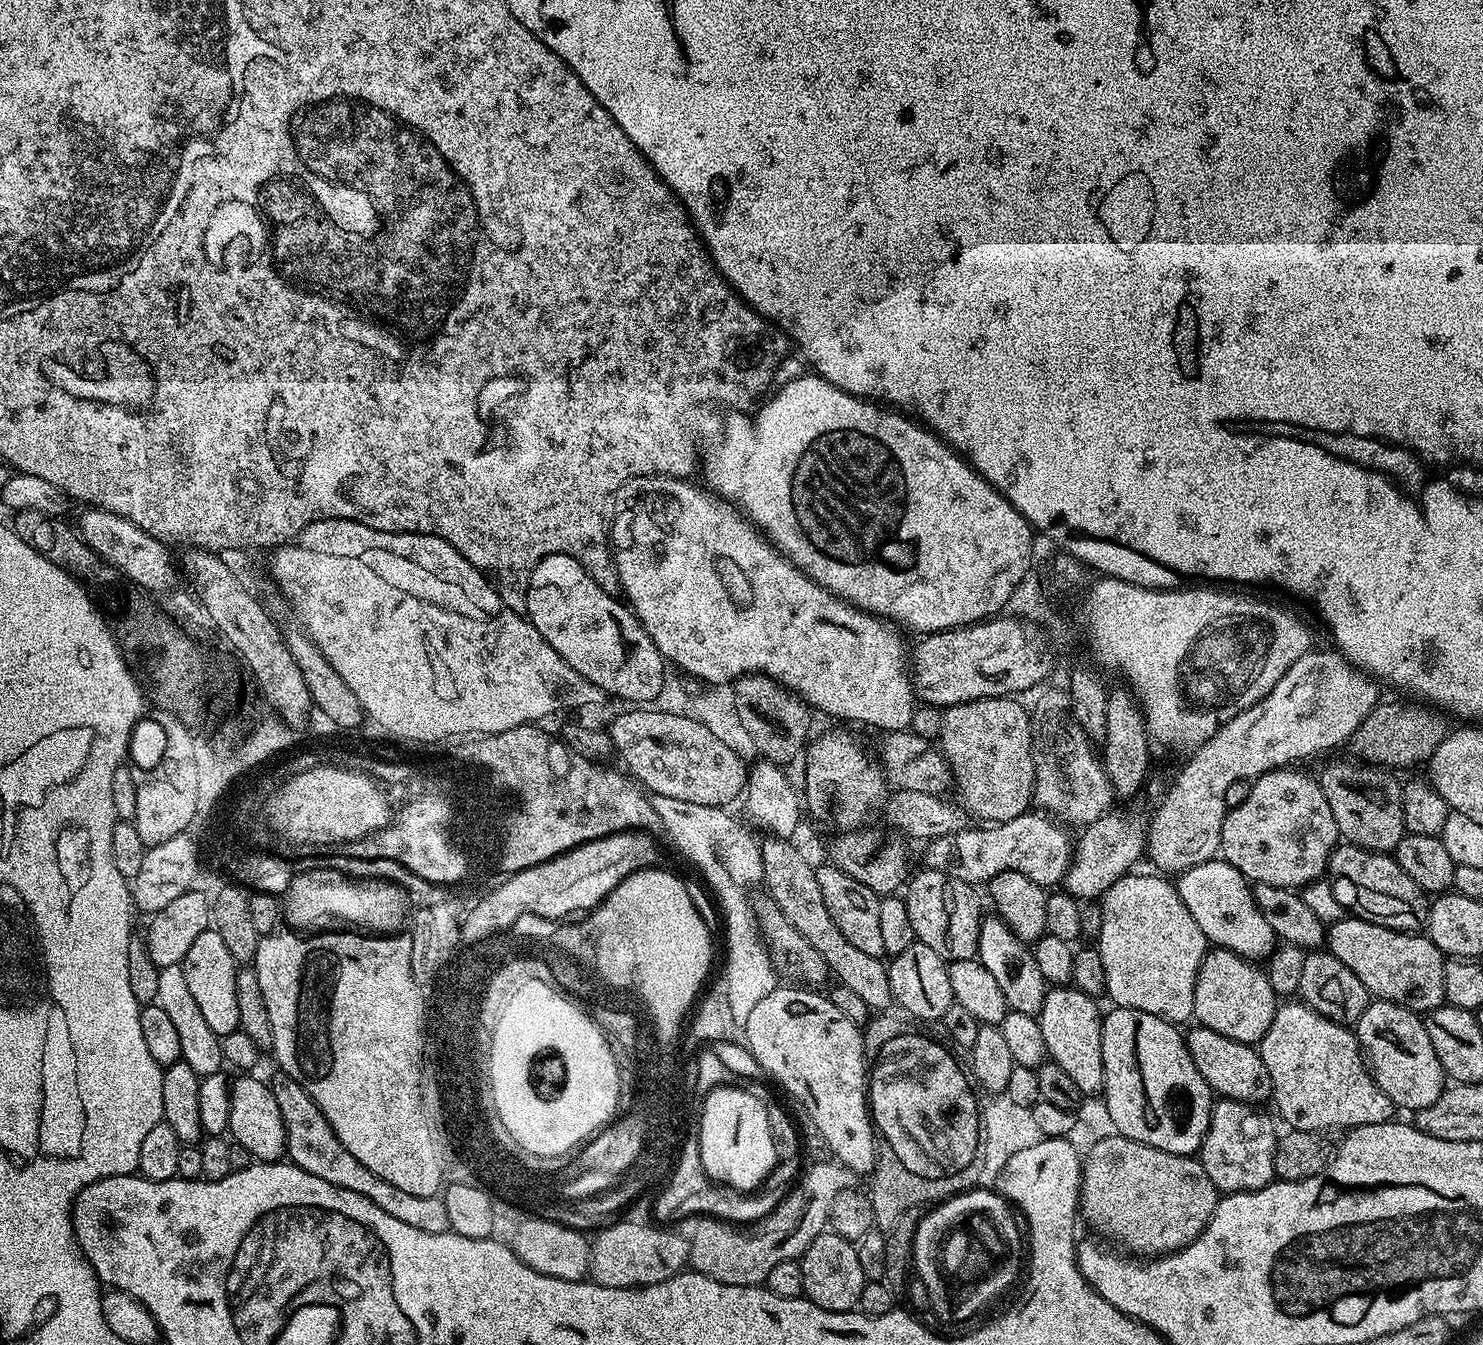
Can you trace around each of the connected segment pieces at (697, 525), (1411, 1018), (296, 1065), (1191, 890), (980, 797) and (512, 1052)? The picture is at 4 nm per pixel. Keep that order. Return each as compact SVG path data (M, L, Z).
M674 475L669 480L635 480L632 488L627 488L624 491L624 498L620 500L620 508L628 508L628 512L620 512L618 522L610 524L611 543L620 544L620 549L617 547L614 552L620 579L619 591L628 607L632 609L632 613L639 618L646 634L650 634L654 646L658 646L665 661L681 673L689 672L690 675L705 680L703 683L708 686L732 684L742 676L759 672L761 675L772 677L779 684L791 687L809 709L825 712L828 716L837 716L840 719L837 721L853 720L856 724L873 724L874 727L881 728L881 733L884 734L905 731L911 725L912 715L918 707L918 697L910 679L910 668L906 660L904 664L904 640L899 636L901 633L881 617L856 608L847 600L841 600L833 592L828 592L815 584L801 568L791 564L788 557L781 554L772 545L772 541L735 504L717 498L707 487L699 483L691 484L692 482L691 479Z
M1373 999L1362 1018L1354 1026L1356 1039L1360 1041L1362 1055L1376 1079L1377 1086L1391 1098L1397 1109L1412 1108L1419 1110L1438 1102L1446 1087L1446 1077L1442 1070L1442 1062L1438 1062L1438 1054L1434 1054L1434 1045L1430 1043L1430 1034L1426 1034L1426 1026L1421 1013L1411 1012L1401 1004L1389 1000Z
M277 930L262 936L258 942L254 967L258 974L258 986L262 986L262 998L266 998L266 1010L270 1010L270 1026L274 1030L271 1051L276 1052L280 1063L279 1071L294 1078L306 1094L322 1110L326 1122L338 1134L338 1142L366 1166L374 1170L378 1178L406 1190L406 1194L435 1196L441 1191L442 1179L438 1168L434 1145L430 1140L430 1129L426 1126L421 1112L416 1112L416 1052L420 1052L420 1028L418 1018L422 1012L422 994L411 970L411 935L408 934L361 934L358 932L321 932L319 934L297 934L292 930Z
M1213 858L1179 873L1175 885L1182 902L1186 902L1186 910L1190 910L1190 914L1194 914L1194 922L1198 922L1198 930L1202 930L1209 945L1236 952L1244 959L1253 962L1260 962L1260 959L1263 961L1271 956L1278 944L1276 932L1270 926L1270 922L1266 922L1266 918L1262 918L1262 910L1258 910L1249 880L1234 866L1230 866L1227 860Z
M995 696L985 700L971 700L943 709L944 721L938 747L952 767L955 787L960 787L958 804L968 812L969 817L980 822L1004 824L1018 818L1033 807L1036 767L1032 753L1032 718L1029 709L1019 704L1019 699Z
M549 981L527 982L510 998L504 1011L504 1017L498 1018L497 1024L494 1026L493 1045L490 1051L490 1082L493 1086L493 1098L497 1112L501 1116L502 1122L505 1123L506 1129L512 1128L518 1145L522 1146L523 1150L528 1148L530 1153L542 1156L567 1157L571 1148L579 1149L585 1141L596 1136L602 1128L613 1122L618 1112L618 1092L621 1085L615 1054L612 1052L612 1045L603 1028L595 1023L588 1012L587 1014L583 1012L585 1009L575 999L569 998L559 987L551 988L551 986Z

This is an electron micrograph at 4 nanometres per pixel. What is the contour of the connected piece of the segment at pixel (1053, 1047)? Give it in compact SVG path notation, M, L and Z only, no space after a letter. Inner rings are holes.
M1074 986L1049 987L1038 1017L1042 1026L1042 1038L1046 1038L1046 1050L1051 1063L1062 1066L1070 1079L1077 1084L1085 1097L1095 1097L1104 1090L1102 1066L1102 1011L1093 997L1082 994Z

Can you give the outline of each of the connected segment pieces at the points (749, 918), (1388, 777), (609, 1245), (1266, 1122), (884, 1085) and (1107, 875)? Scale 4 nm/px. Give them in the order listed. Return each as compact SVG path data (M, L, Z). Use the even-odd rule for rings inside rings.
M653 795L651 801L654 810L658 810L664 823L666 836L676 843L677 850L690 863L696 864L697 870L708 879L709 886L716 891L721 906L728 911L728 975L726 975L728 998L735 1022L743 1026L746 1018L750 1018L751 1012L754 1011L756 1003L762 1002L762 998L766 998L766 994L770 994L778 986L776 972L772 969L773 957L770 955L765 941L758 935L758 923L757 917L754 915L754 908L748 905L748 887L756 883L759 885L764 879L761 841L757 838L755 840L723 807L711 808L698 802L682 802L682 798L666 798L657 795Z
M1356 758L1332 760L1321 772L1318 783L1338 826L1341 837L1349 844L1357 844L1371 852L1391 853L1402 837L1404 826L1404 789L1391 771Z
M624 1220L621 1224L612 1224L597 1234L596 1240L591 1241L592 1245L592 1271L591 1279L602 1286L611 1288L645 1288L648 1284L666 1282L672 1276L685 1271L688 1264L689 1237L679 1236L676 1232L667 1232L667 1227L656 1226L651 1228L648 1224L635 1224L632 1220Z
M1217 1099L1212 1106L1210 1126L1198 1153L1202 1170L1214 1182L1217 1193L1256 1192L1277 1179L1274 1166L1278 1131L1266 1113L1254 1104Z
M918 1034L916 1036L900 1037L899 1040L891 1041L887 1047L883 1048L880 1060L876 1065L873 1065L870 1070L870 1077L868 1080L869 1093L869 1109L872 1118L880 1120L878 1127L884 1128L884 1132L888 1132L888 1139L892 1140L892 1144L896 1144L896 1152L900 1152L900 1159L910 1166L914 1166L920 1172L924 1172L927 1176L944 1176L944 1172L954 1172L956 1168L963 1167L971 1159L971 1154L978 1149L982 1138L980 1104L977 1095L974 1096L970 1086L967 1073L963 1072L955 1058L936 1041L928 1038L925 1034Z
M1119 810L1107 812L1093 824L1087 825L1084 832L1078 836L1078 843L1074 848L1072 864L1062 881L1063 891L1075 896L1081 902L1103 897L1104 893L1114 886L1114 882L1129 875L1132 868L1139 862L1140 856L1145 855L1148 847L1149 821L1140 812L1132 812L1123 816Z

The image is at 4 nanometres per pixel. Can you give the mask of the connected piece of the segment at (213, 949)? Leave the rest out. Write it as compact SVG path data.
M209 927L186 950L186 958L183 965L186 974L186 986L190 989L190 995L194 997L202 1018L214 1034L225 1036L237 1031L240 1026L238 1018L238 994L236 993L236 973L238 961L226 950L226 942L222 942L221 936L215 928Z

